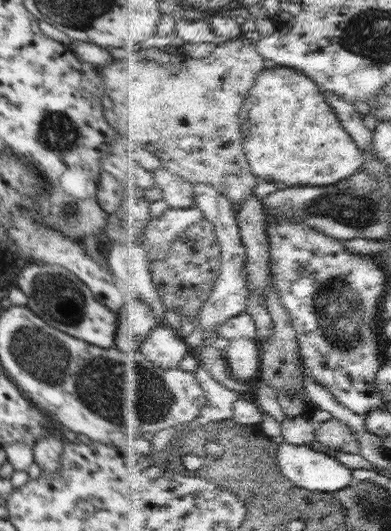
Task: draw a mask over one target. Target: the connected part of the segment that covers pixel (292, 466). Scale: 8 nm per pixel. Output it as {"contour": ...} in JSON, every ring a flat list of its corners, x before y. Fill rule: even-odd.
{"contour":[[284,441,279,448,279,465,282,467,284,474,299,487,306,488,311,491,323,491,326,493,343,491,354,484,354,472,352,468,348,468,335,458,314,450,311,445,300,446]]}

